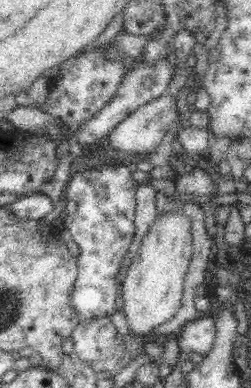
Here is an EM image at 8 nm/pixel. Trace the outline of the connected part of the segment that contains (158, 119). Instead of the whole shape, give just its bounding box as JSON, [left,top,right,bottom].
[108,93,177,157]

